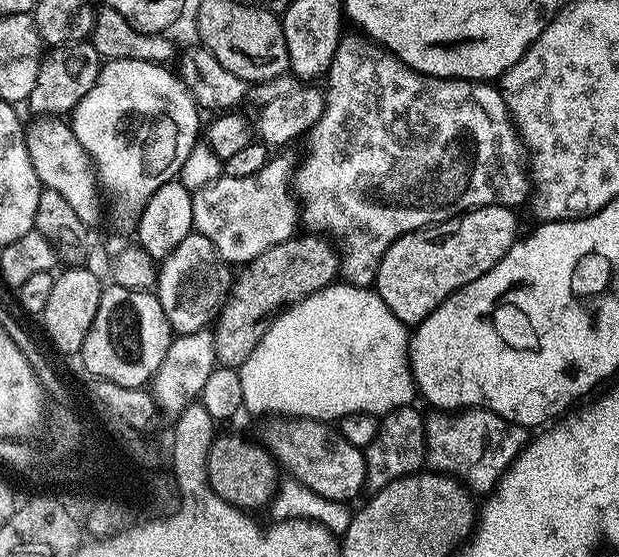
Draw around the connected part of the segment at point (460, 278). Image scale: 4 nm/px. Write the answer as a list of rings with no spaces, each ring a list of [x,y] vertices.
[[[481,206],[478,210],[466,211],[446,222],[436,222],[433,226],[424,226],[422,230],[410,230],[403,234],[383,253],[379,261],[379,271],[373,283],[379,299],[399,317],[400,322],[422,322],[453,292],[477,280],[477,276],[489,272],[489,268],[493,268],[506,256],[520,233],[515,214],[514,209],[506,206]]]

